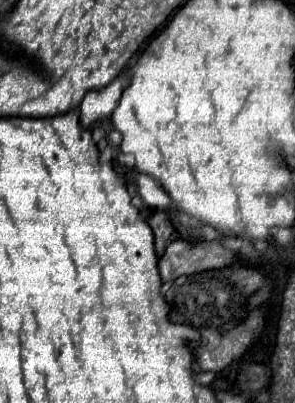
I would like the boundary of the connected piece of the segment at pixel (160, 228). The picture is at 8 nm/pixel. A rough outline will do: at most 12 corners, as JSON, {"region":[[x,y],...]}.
{"region":[[165,211],[149,219],[155,251],[161,257],[173,235],[171,217]]}

